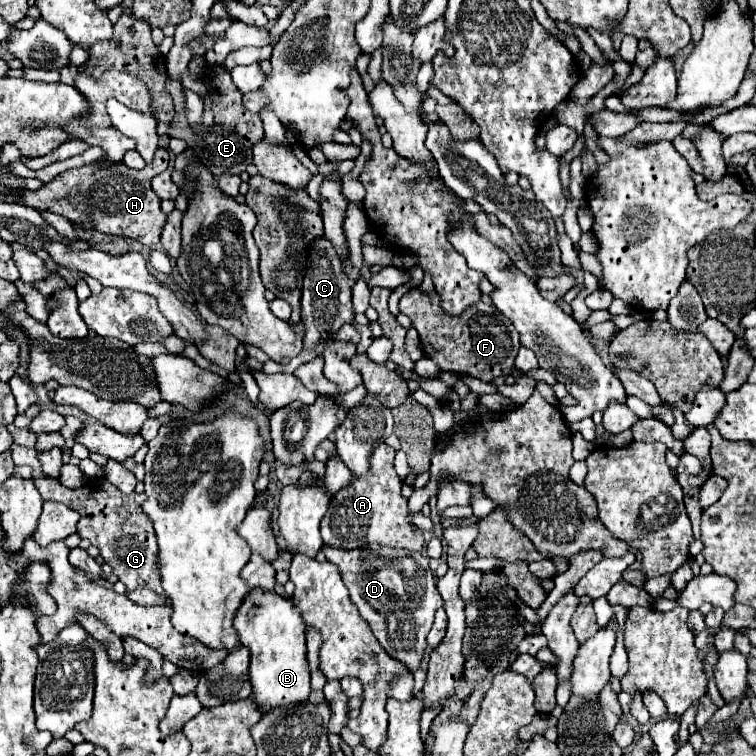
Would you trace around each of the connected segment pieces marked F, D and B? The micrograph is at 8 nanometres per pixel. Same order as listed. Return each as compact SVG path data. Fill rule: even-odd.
M412 289L400 299L400 311L412 319L412 327L418 331L424 355L428 355L440 371L456 375L472 375L482 381L494 381L496 377L508 375L514 367L514 359L520 349L518 331L494 305L474 303L462 315L446 315L438 305L438 293L424 293Z
M380 543L352 551L324 545L322 551L330 563L338 565L352 603L368 621L372 633L386 653L414 673L422 661L426 635L434 623L434 613L438 607L442 607L442 597L436 589L430 559L422 553L394 549Z
M252 589L234 617L240 643L250 649L250 681L256 705L262 713L274 707L288 707L306 701L310 695L310 669L306 667L306 623L290 597L274 591Z

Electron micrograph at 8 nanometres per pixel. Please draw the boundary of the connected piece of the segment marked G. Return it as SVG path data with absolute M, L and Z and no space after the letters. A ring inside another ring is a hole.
M36 479L34 483L44 501L64 503L80 513L78 535L100 549L102 559L112 567L112 573L118 577L118 581L126 585L128 591L138 587L150 587L156 593L166 595L160 585L160 571L156 567L158 543L154 527L142 511L142 503L146 501L144 495L124 495L106 479L90 481L80 489L68 489L54 479Z

